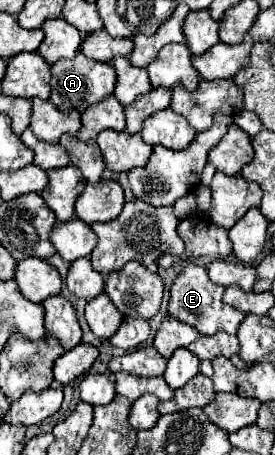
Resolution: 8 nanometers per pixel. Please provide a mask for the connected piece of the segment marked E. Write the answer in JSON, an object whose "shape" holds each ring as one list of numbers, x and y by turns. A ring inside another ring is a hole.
{"shape":[[186,263,170,287,168,315,182,321,182,323,192,325,194,329,198,329,200,335,214,335,218,331,236,333,238,325,242,323,242,319,246,315,242,311,222,303,222,293,224,293,224,285,212,283,204,267,194,265,194,263]]}

